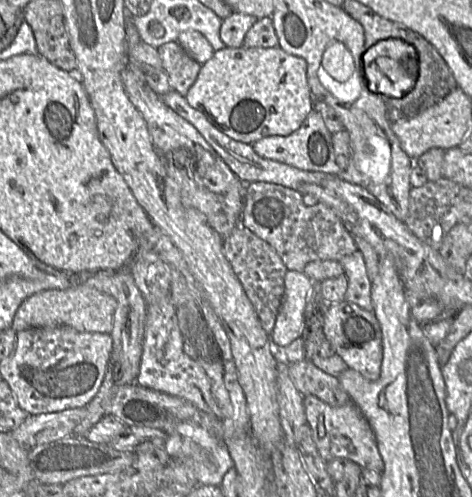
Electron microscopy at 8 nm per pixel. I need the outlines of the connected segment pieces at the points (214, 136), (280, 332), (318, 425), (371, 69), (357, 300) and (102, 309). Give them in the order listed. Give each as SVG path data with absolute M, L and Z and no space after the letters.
M169 91L168 93L160 96L163 103L171 108L175 113L177 113L179 116L181 116L183 119L191 123L198 131L199 133L204 137L204 139L207 141L207 143L213 148L213 150L220 156L220 158L225 162L225 164L229 167L229 169L236 175L236 177L244 183L244 185L247 185L249 183L254 182L266 182L276 185L281 185L287 188L291 188L293 190L297 190L300 185L304 183L309 184L315 184L315 185L321 185L326 176L337 176L337 175L326 175L321 172L310 172L310 171L304 171L300 170L298 168L289 166L287 164L277 162L270 159L265 159L260 157L253 149L252 144L243 143L240 141L236 141L226 134L219 131L200 111L194 109L189 105L187 102L185 96L182 96L181 94Z
M288 271L284 279L284 295L270 340L279 347L286 347L301 337L304 326L306 298L312 281L304 272Z
M314 395L303 396L306 422L320 457L326 462L346 458L360 467L382 472L384 463L379 453L374 431L367 419L351 401L342 406L331 406Z
M386 39L379 41L364 52L362 62L363 76L369 90L373 93L397 98L409 92L416 83L418 75L416 50L403 40Z
M356 250L351 255L343 257L339 263L348 280L344 301L356 304L363 310L372 311L371 281L362 253Z
M72 284L67 289L49 289L37 292L17 309L11 329L19 332L31 328L51 328L69 326L79 332L111 333L116 300L109 294L81 284Z

